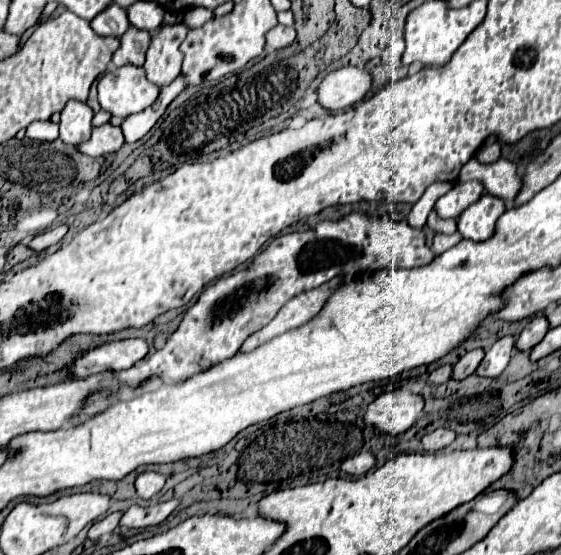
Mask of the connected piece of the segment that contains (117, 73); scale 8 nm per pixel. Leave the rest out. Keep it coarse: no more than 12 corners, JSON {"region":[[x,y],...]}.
{"region":[[126,64],[98,82],[102,110],[120,118],[142,112],[160,88],[142,66]]}

